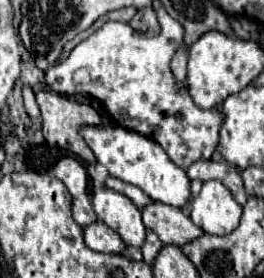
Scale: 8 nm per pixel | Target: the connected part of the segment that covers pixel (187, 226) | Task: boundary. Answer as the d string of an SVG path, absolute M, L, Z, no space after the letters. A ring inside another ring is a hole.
M154 203L142 209L142 219L148 229L152 229L162 243L174 243L184 247L186 243L204 235L204 231L192 223L192 219L178 207Z

